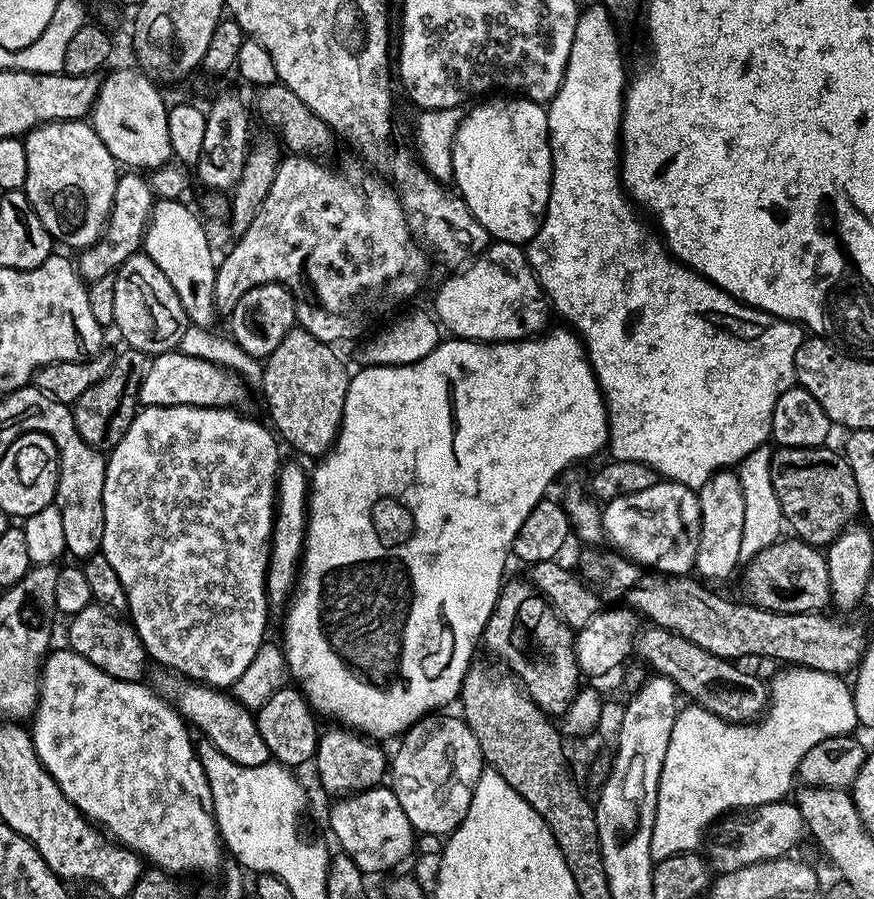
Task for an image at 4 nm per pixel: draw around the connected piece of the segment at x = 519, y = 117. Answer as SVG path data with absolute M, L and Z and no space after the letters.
M488 98L463 113L452 147L452 180L470 214L482 222L489 237L506 244L527 245L538 234L552 189L552 151L548 145L545 105L527 98Z

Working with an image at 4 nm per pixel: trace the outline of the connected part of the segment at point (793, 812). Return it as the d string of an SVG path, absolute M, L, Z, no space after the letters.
M787 799L775 800L751 809L747 814L725 815L711 829L706 859L717 873L733 872L742 866L750 866L763 860L779 860L791 853L788 851L799 842L800 835L804 836L805 832L805 822L796 804Z

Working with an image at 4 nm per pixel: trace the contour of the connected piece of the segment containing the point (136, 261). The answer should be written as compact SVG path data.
M139 252L128 258L114 275L114 326L127 341L126 344L149 356L177 349L181 338L189 331L190 321L185 314L185 307L182 306L181 299L178 298L177 291L174 290L174 286L171 286L166 274L162 273L162 270L148 255Z

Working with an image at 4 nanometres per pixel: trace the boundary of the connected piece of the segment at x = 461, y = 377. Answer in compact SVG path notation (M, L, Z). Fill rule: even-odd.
M567 327L556 328L537 334L526 340L502 340L499 342L481 342L478 340L461 340L459 338L448 338L439 343L437 348L430 351L420 361L410 365L374 365L372 367L361 367L361 372L351 377L348 381L348 397L344 407L344 417L340 423L340 433L336 436L336 443L324 453L320 464L310 472L310 491L308 493L308 531L304 534L304 555L298 569L298 587L294 592L294 599L287 605L288 617L284 620L284 647L282 653L287 660L287 671L291 679L302 689L308 698L308 703L321 717L333 716L333 721L339 722L343 727L353 729L377 742L385 742L391 736L399 737L407 732L408 728L425 716L435 713L443 704L448 704L457 699L460 695L460 687L464 681L464 675L474 663L472 655L476 652L476 644L481 643L484 628L488 625L490 614L496 605L496 599L500 596L500 589L505 583L504 567L510 561L512 543L518 534L518 526L526 522L526 514L534 510L534 506L540 500L545 499L548 487L556 480L559 472L567 470L571 464L579 460L588 460L595 452L605 451L608 442L608 409L604 407L604 395L596 383L596 375L590 366L588 357L584 351L584 341L580 339L575 331Z

